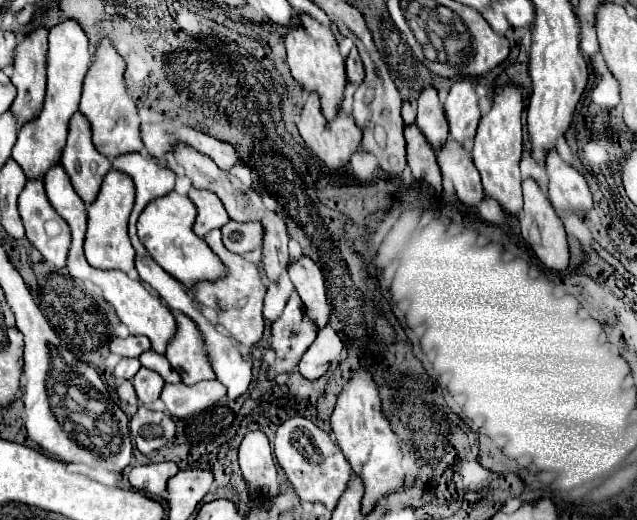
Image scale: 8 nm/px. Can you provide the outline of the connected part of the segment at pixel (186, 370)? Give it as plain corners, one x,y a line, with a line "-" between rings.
174,313
176,319
176,333
172,341
166,345
166,357
180,373
184,385
194,385
204,379
214,379
214,371
204,351
204,341
198,327
184,317
184,313

